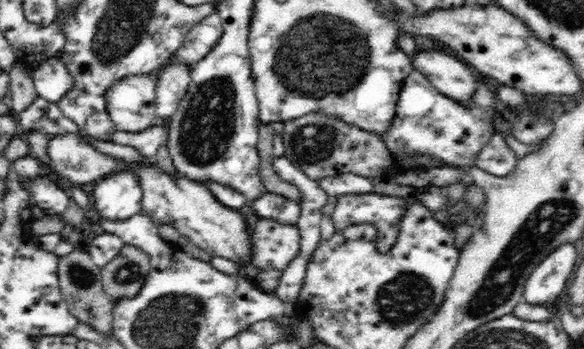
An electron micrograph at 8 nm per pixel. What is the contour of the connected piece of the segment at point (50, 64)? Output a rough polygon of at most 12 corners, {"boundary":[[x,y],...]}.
{"boundary":[[57,57],[36,61],[39,96],[58,103],[73,86]]}

